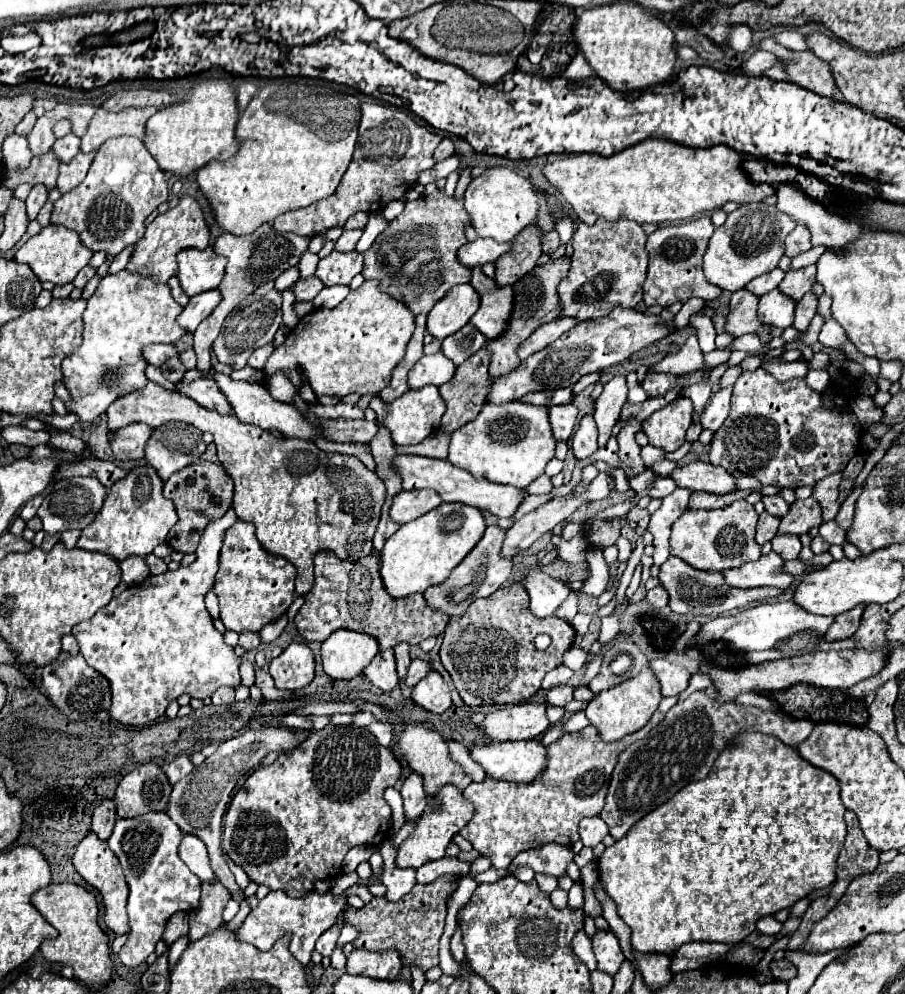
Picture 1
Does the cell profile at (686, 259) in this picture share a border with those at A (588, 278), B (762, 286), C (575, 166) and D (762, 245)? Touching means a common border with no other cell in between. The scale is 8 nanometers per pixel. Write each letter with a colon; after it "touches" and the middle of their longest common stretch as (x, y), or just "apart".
A: touches (647, 267)
B: apart
C: touches (679, 222)
D: touches (703, 262)

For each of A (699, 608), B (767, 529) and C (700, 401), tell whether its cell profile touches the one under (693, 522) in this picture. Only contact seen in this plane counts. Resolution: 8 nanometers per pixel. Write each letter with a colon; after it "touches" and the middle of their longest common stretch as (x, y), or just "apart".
A: touches (693, 566)
B: touches (754, 532)
C: apart

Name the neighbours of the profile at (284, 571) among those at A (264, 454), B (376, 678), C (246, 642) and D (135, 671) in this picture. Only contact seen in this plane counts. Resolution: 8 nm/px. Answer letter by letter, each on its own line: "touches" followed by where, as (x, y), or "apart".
A: touches (272, 554)
B: apart
C: touches (248, 630)
D: touches (219, 553)

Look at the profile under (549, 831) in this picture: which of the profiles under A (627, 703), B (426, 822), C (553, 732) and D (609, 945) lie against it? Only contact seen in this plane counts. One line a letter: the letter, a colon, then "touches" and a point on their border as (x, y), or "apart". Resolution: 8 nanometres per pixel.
A: touches (624, 735)
B: touches (473, 809)
C: touches (558, 739)
D: apart

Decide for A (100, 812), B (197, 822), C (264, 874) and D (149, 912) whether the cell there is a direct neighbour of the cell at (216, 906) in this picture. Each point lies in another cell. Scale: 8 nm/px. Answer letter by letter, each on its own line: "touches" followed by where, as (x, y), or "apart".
A: apart
B: touches (224, 885)
C: apart
D: touches (199, 899)

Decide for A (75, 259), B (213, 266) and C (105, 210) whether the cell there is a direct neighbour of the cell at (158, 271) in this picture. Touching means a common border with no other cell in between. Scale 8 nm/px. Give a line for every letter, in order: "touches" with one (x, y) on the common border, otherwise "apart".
A: apart
B: touches (182, 250)
C: touches (142, 236)

